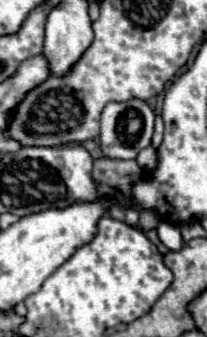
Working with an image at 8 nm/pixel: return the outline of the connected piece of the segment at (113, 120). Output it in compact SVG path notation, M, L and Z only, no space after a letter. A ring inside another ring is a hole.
M129 100L129 102L109 102L101 114L101 134L99 144L107 158L115 160L129 160L137 158L137 154L151 146L153 138L153 110L143 100Z

